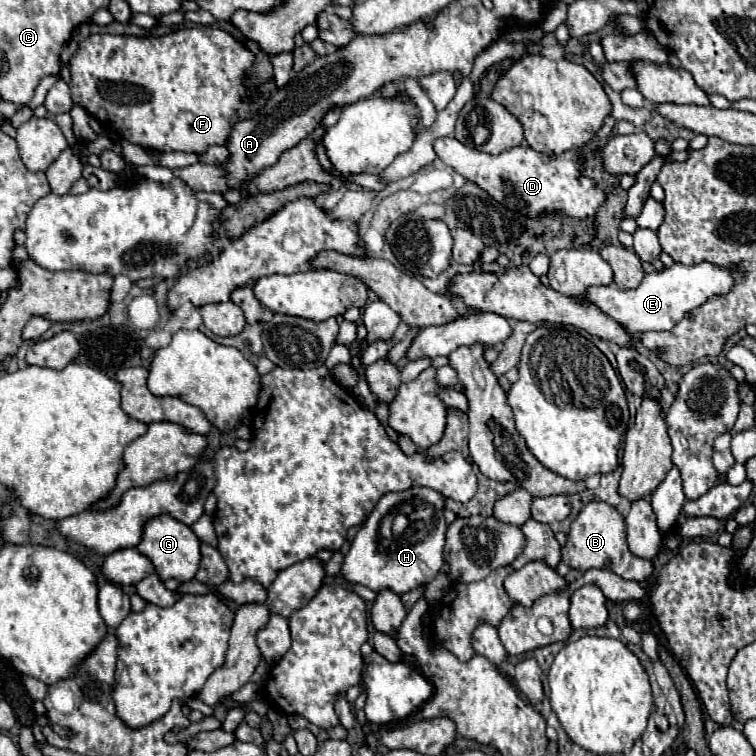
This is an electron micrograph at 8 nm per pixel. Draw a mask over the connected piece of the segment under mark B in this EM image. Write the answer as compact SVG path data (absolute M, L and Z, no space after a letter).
M589 502L575 522L571 522L571 530L567 536L567 544L563 546L563 562L579 572L585 572L589 568L607 568L615 574L619 574L625 580L645 582L653 574L653 564L645 558L633 556L627 548L625 540L625 520L617 512L615 506L607 502Z

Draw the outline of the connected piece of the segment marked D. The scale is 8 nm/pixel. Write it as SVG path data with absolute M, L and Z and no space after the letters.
M455 138L435 140L433 150L445 164L455 168L467 180L479 184L497 202L527 216L539 216L545 210L561 210L567 216L587 218L593 216L605 200L605 194L599 192L589 178L581 176L579 180L581 150L569 150L563 154L543 154L535 152L527 144L521 144L499 156L491 156L475 148L467 148Z

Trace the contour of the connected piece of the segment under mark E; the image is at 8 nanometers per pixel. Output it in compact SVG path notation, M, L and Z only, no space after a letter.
M709 262L695 266L673 264L669 270L659 270L645 274L643 282L635 290L619 290L615 284L609 286L591 286L583 296L573 296L585 304L597 306L603 314L619 322L629 334L641 334L647 330L671 330L687 312L703 304L715 294L729 292L733 284L731 274L725 268L719 268Z

